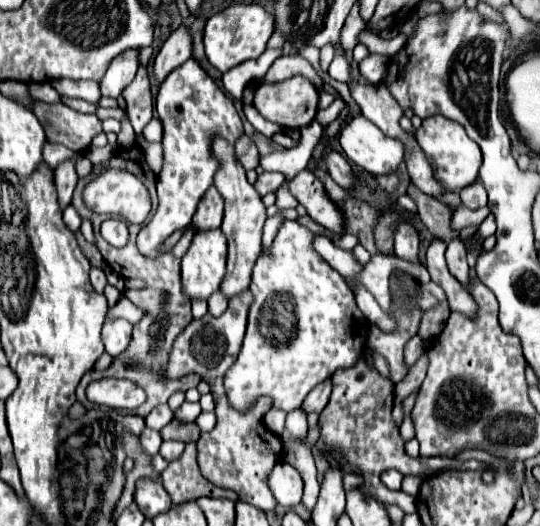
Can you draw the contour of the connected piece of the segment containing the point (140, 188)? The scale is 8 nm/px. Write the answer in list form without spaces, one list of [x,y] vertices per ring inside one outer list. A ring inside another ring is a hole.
[[[106,170],[84,190],[84,202],[98,214],[120,216],[132,224],[144,224],[150,212],[146,186],[124,170]]]

